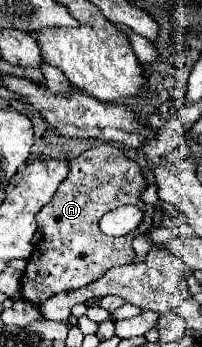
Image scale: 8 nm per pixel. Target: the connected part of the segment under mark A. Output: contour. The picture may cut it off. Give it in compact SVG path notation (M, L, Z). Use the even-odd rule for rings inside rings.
M99 143L97 147L81 153L81 157L73 159L69 165L69 177L59 185L55 197L37 213L37 227L43 229L43 239L35 245L21 277L21 295L33 305L41 305L61 291L85 287L97 281L111 267L127 265L131 257L135 257L131 241L153 225L153 205L139 199L139 195L147 189L143 169L137 161L129 159L121 147L113 143ZM121 205L139 207L143 211L141 225L123 237L103 235L99 229L101 215Z

